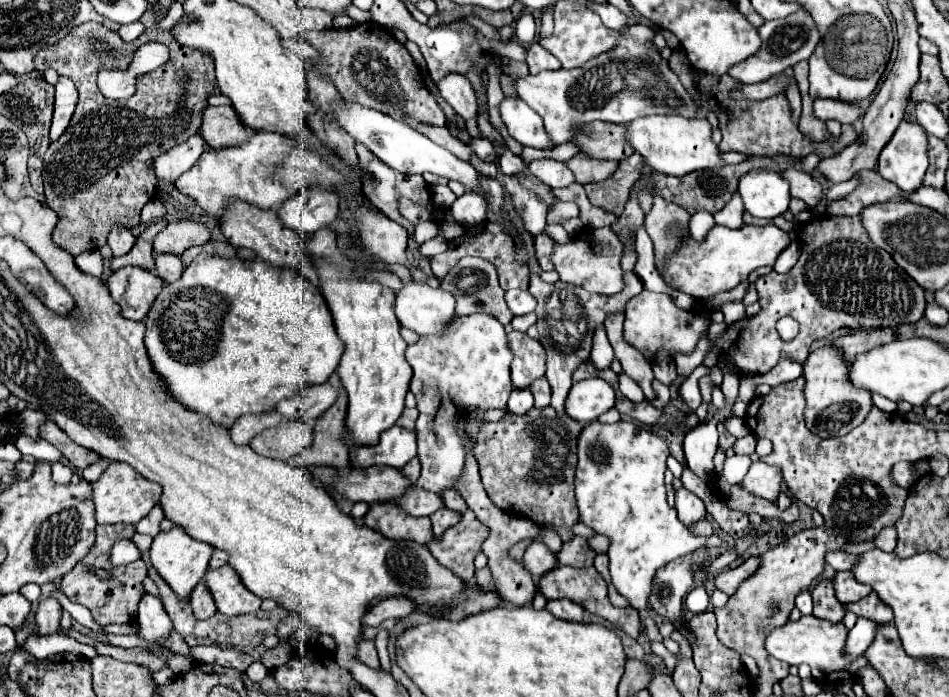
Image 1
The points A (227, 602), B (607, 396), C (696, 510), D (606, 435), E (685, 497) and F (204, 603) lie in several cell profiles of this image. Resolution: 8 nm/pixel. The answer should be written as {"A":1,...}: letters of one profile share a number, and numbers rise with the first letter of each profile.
{"A":1,"B":2,"C":3,"D":4,"E":3,"F":5}

